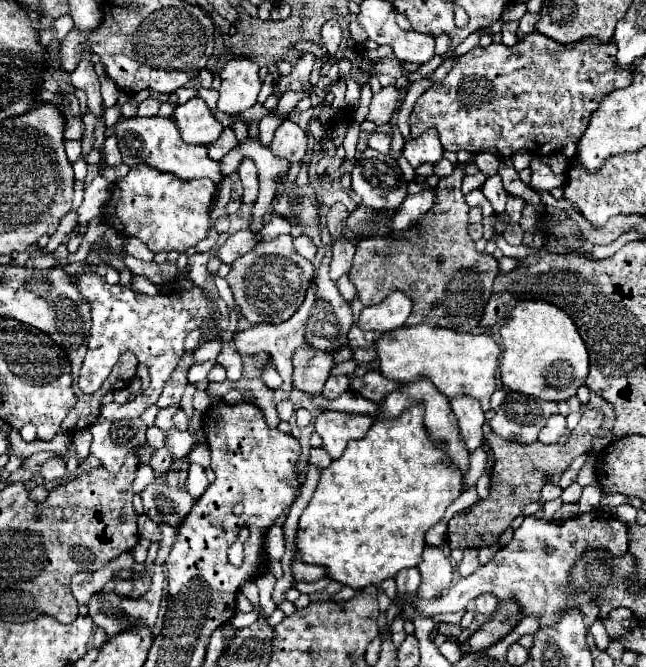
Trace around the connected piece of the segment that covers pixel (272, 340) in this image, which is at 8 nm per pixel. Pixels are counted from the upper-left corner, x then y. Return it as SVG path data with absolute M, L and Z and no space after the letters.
M315 286L309 288L305 302L301 304L301 308L299 308L287 322L281 322L281 324L257 324L257 326L251 326L249 330L243 330L243 332L237 332L237 334L235 334L235 346L237 346L237 350L239 350L241 356L253 356L253 354L257 354L257 352L267 352L267 354L273 358L275 368L277 368L277 372L279 372L281 378L283 378L283 384L274 390L276 403L290 398L293 389L291 379L293 364L291 364L291 358L293 358L295 350L305 344L303 332L305 332L305 322L307 322L307 316L309 316L309 310L311 310L313 302L315 302Z

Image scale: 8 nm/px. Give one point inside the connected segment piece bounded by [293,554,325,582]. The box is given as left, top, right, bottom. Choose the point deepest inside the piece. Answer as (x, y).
(301, 571)

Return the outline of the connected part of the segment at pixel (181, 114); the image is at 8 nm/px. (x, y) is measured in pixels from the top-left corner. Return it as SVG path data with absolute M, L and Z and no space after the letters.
M191 98L185 104L177 104L173 118L181 138L187 144L211 144L223 132L223 126L213 118L201 98Z

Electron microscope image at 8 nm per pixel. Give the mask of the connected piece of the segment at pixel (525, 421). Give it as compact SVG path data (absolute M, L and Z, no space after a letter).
M507 390L505 400L497 408L495 416L489 420L489 426L501 438L529 444L537 440L543 422L553 414L559 414L555 402L543 402Z

